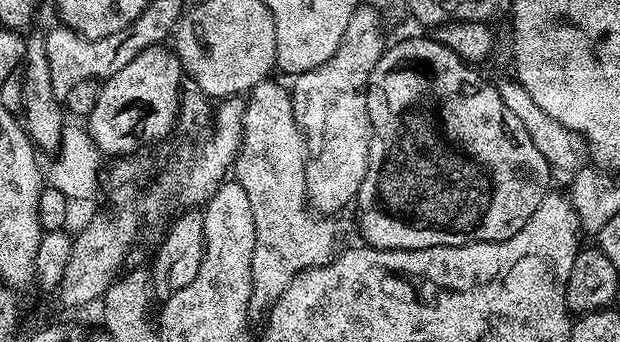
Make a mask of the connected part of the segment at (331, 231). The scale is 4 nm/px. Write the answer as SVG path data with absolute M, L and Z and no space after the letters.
M266 80L248 91L241 146L231 167L232 177L247 192L251 217L255 219L253 291L249 301L253 316L268 314L296 274L327 265L338 249L334 219L314 212L305 194L306 141L293 115L293 95L273 81Z

